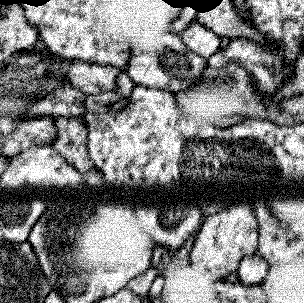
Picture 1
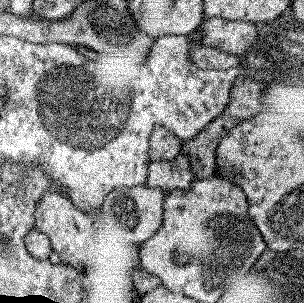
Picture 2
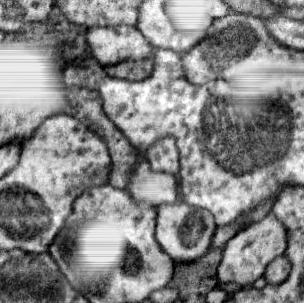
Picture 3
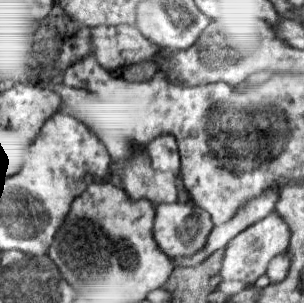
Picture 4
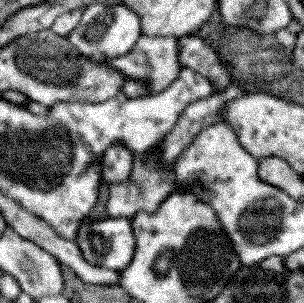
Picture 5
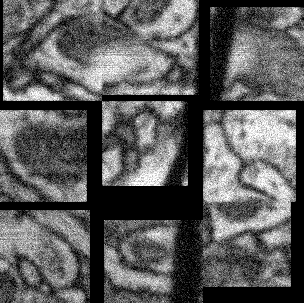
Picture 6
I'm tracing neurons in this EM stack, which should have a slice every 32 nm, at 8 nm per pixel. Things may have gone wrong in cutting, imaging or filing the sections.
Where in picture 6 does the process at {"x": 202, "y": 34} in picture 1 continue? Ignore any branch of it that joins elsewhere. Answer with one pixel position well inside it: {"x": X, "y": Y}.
{"x": 117, "y": 2}

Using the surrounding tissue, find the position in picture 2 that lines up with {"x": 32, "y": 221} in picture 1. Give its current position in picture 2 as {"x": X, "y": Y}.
{"x": 263, "y": 232}

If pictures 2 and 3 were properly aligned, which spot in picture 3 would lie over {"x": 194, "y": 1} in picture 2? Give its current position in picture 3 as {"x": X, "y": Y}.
{"x": 150, "y": 13}

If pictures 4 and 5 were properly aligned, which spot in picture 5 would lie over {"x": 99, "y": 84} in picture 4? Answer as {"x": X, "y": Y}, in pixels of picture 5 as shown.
{"x": 179, "y": 95}

